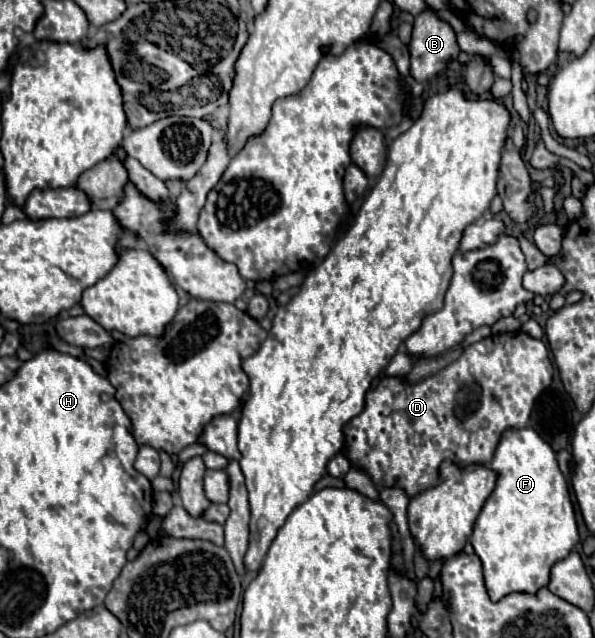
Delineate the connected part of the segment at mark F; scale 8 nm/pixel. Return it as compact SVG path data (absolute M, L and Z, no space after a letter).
M535 430L505 432L491 468L499 472L499 480L475 520L471 544L481 558L487 592L493 602L499 602L513 592L535 594L545 588L553 564L571 554L579 532L569 486L557 466L555 452Z

